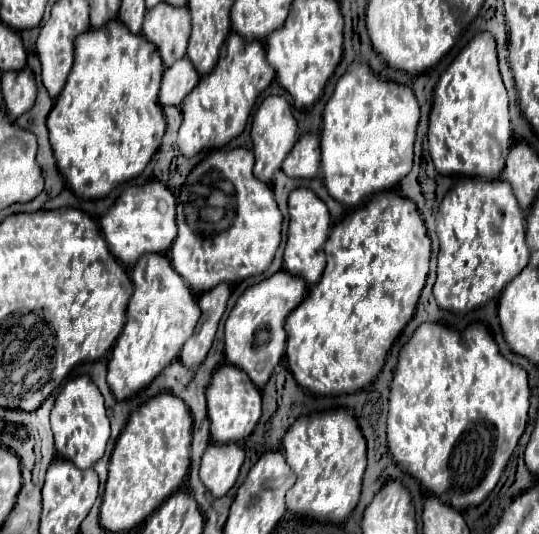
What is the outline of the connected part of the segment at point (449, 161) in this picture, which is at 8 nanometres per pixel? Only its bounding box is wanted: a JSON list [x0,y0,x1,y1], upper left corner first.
[429,34,513,180]

